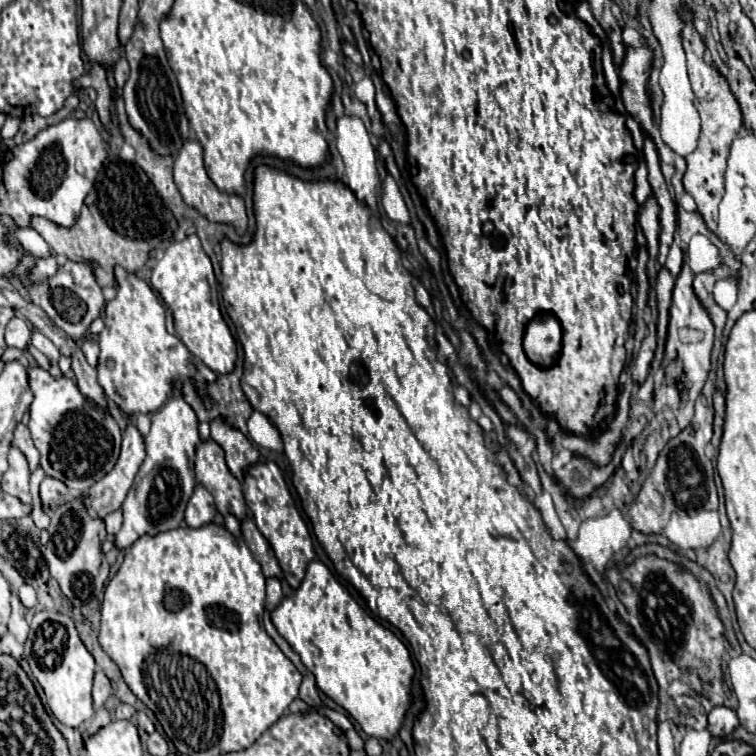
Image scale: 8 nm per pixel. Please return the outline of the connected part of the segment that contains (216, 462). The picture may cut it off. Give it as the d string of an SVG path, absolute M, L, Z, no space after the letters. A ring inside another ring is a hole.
M201 441L195 451L195 477L215 497L221 515L233 513L235 517L247 515L243 489L239 479L229 471L223 449L213 441Z

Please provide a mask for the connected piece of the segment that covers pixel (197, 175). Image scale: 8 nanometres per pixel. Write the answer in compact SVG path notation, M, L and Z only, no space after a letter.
M187 139L183 143L183 149L179 149L179 153L175 155L175 163L173 163L173 175L175 175L175 185L183 197L183 201L197 209L203 217L207 217L209 221L217 221L217 223L231 223L237 233L245 233L247 229L247 213L245 213L245 203L239 195L231 195L231 193L223 193L219 191L219 187L209 179L205 167L203 167L203 147L199 145L199 141L191 141Z

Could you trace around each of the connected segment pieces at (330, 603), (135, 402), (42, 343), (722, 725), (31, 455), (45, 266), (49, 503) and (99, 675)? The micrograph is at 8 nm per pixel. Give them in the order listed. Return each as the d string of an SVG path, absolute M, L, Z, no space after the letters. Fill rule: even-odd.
M311 561L301 585L275 607L271 613L271 621L279 635L299 653L305 667L315 675L317 687L331 697L337 705L345 707L347 713L363 727L363 731L377 739L393 739L397 735L405 711L411 705L409 685L413 679L413 663L407 647L401 639L395 637L393 631L379 625L369 613L361 609L361 605L351 597L345 585L341 585L335 575L321 561Z
M115 267L117 295L105 305L105 329L99 333L99 385L125 413L155 413L171 393L171 385L181 377L197 379L197 369L189 367L189 349L165 329L165 307L153 289L121 267Z
M33 329L33 333L31 333L31 343L41 351L41 353L45 353L53 363L57 363L59 361L59 351L57 351L57 347L39 331L39 329Z
M715 707L709 713L709 723L707 723L707 731L711 733L711 737L727 737L733 733L733 729L739 725L739 719L735 715L735 711L727 709L727 707Z
M19 423L19 425L17 425L13 443L15 443L15 445L23 451L23 455L27 457L29 469L31 469L31 471L35 471L35 469L39 467L39 453L37 453L37 449L35 449L33 441L31 441L31 433L29 433L29 429L27 429L23 423Z
M47 257L47 259L39 259L37 267L29 273L29 281L43 281L51 275L55 275L59 269L59 263L57 263L57 257Z
M45 477L41 481L41 503L45 507L55 507L63 503L67 497L69 497L69 489L61 481L53 477Z
M97 669L95 681L93 681L93 705L95 705L95 709L103 707L105 701L111 697L111 693L113 693L113 689L111 689L107 675L101 669Z

